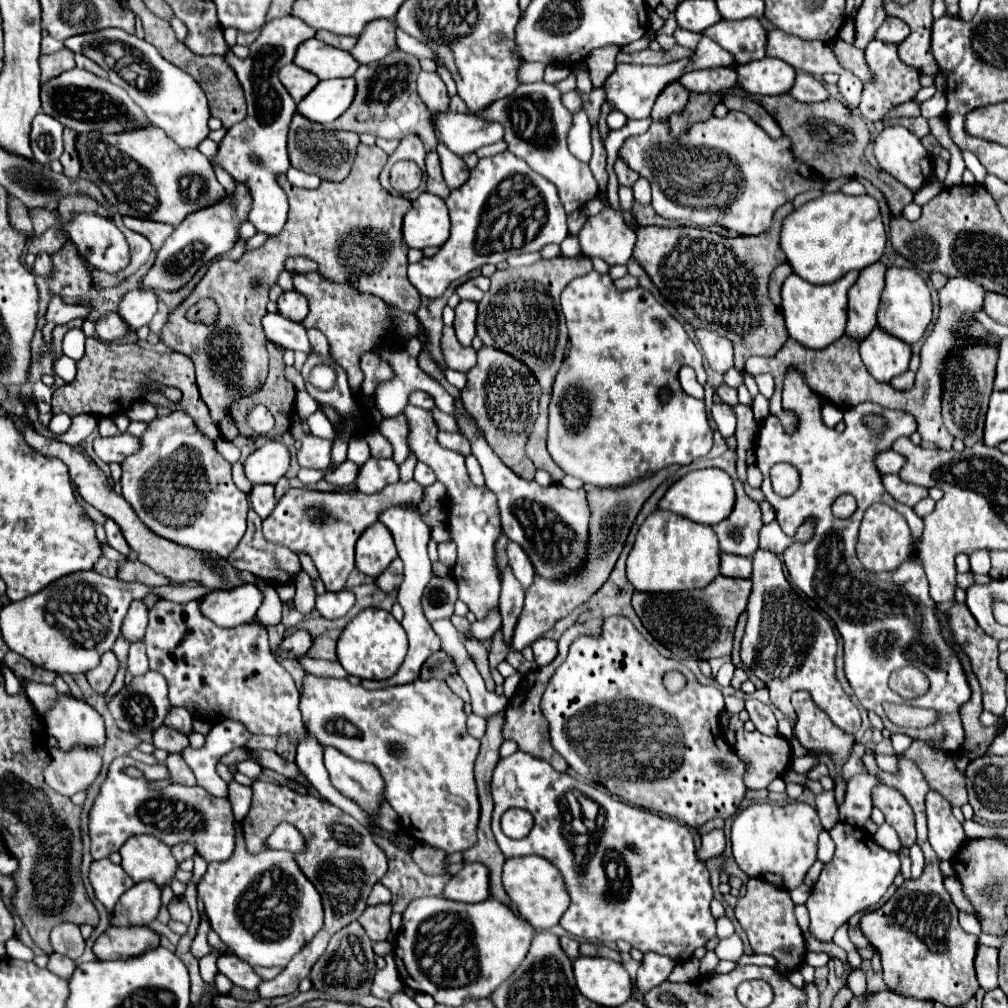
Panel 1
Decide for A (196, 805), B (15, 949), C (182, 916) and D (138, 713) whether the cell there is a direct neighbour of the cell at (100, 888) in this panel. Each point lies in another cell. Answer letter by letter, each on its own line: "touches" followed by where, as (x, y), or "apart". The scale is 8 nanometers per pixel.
A: touches (100, 859)
B: apart
C: apart
D: apart

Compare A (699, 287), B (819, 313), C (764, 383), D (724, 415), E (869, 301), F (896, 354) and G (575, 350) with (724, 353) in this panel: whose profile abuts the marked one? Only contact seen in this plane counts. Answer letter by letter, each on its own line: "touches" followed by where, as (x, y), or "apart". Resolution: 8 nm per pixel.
A: touches (724, 337)
B: apart
C: apart
D: apart
E: apart
F: apart
G: touches (698, 347)

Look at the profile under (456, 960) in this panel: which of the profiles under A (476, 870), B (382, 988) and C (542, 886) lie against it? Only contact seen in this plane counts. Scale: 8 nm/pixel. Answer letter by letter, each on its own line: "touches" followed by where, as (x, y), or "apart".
A: touches (463, 902)
B: touches (398, 970)
C: touches (527, 922)

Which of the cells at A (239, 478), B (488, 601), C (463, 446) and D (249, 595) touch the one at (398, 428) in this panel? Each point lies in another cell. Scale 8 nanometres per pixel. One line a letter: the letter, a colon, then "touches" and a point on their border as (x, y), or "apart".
A: apart
B: touches (407, 429)
C: apart
D: apart

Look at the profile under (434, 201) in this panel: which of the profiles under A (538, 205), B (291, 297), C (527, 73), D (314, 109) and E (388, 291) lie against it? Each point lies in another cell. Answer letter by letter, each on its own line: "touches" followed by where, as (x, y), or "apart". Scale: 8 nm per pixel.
A: touches (449, 223)
B: apart
C: apart
D: apart
E: touches (401, 226)

